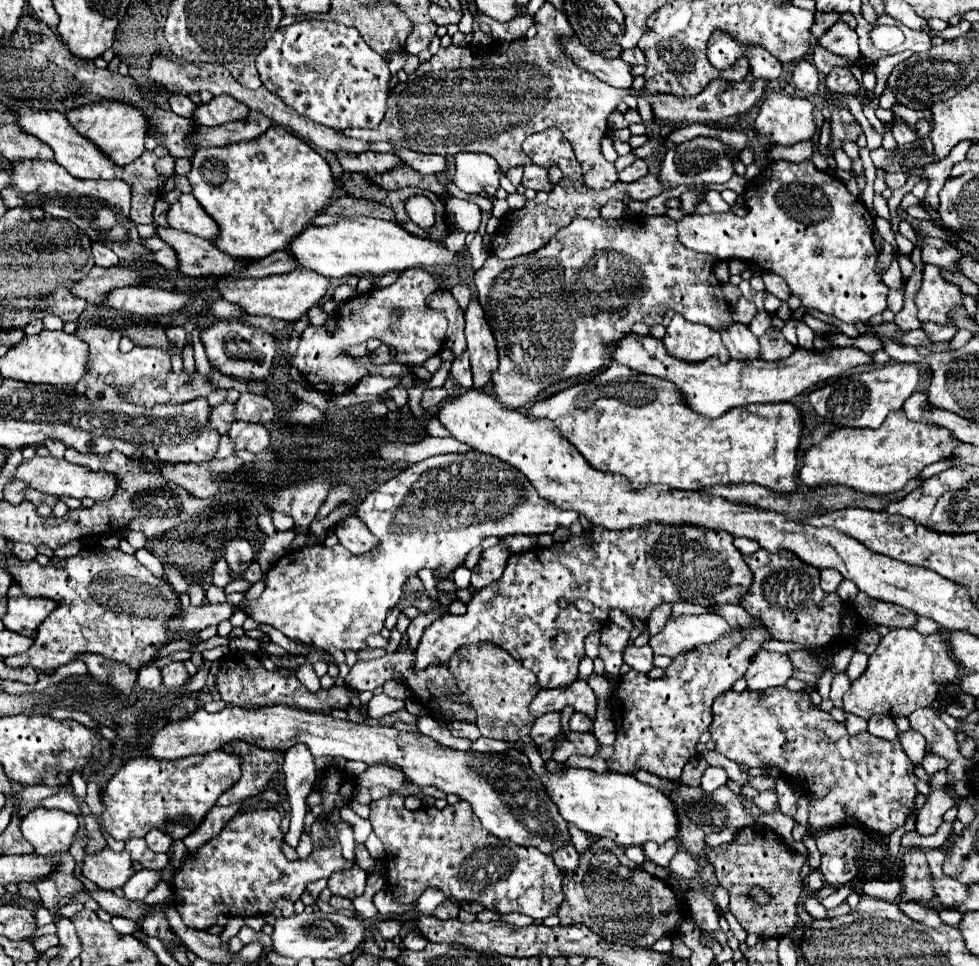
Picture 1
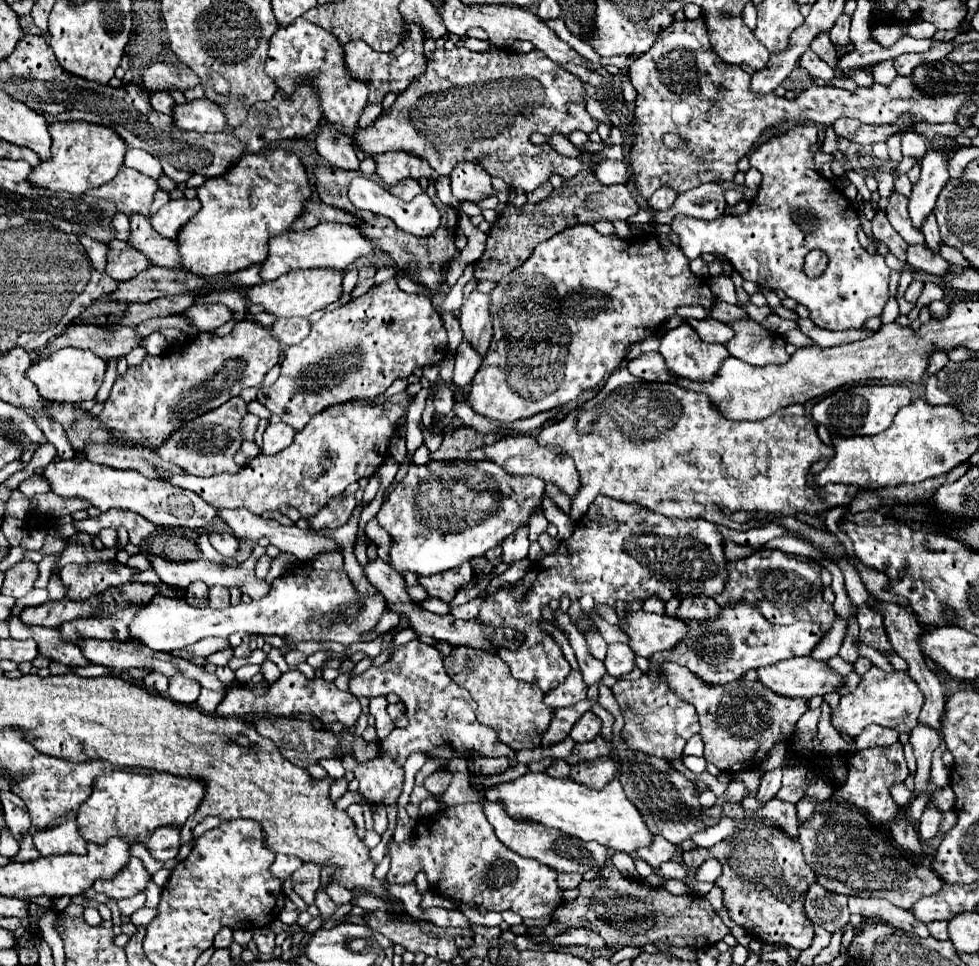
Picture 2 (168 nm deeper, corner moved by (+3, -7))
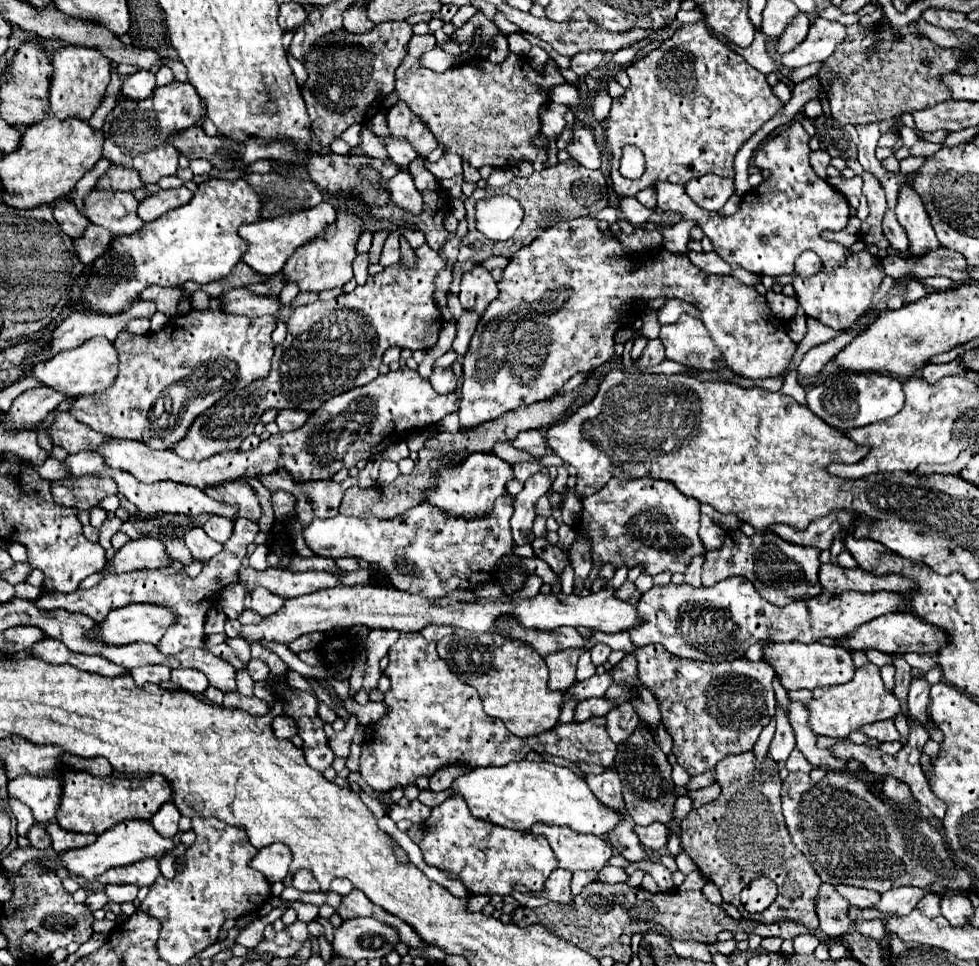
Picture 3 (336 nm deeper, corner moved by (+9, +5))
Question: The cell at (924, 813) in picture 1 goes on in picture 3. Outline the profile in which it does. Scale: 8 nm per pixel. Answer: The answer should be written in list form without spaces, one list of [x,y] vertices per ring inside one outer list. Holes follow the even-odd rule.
[[[913,677],[911,689],[909,689],[909,715],[919,721],[927,723],[927,709],[929,709],[929,689],[931,685],[927,683],[925,677]]]

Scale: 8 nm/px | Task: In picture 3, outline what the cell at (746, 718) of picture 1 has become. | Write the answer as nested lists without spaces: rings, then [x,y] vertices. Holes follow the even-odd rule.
[[[499,621],[499,631],[507,637],[519,637],[533,645],[543,657],[561,649],[593,649],[597,643],[605,643],[611,649],[623,649],[637,659],[639,679],[659,701],[661,721],[667,733],[673,737],[673,755],[677,763],[689,773],[699,775],[717,765],[723,757],[739,755],[753,749],[761,729],[775,715],[775,671],[767,661],[749,661],[745,657],[727,663],[703,663],[683,659],[667,653],[661,645],[635,647],[629,633],[599,633],[593,631],[589,639],[581,637],[577,629],[555,629],[551,633],[523,633],[515,629],[515,621]]]

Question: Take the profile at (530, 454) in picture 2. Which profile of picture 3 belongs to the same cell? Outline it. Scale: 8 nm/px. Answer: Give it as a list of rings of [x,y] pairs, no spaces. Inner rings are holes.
[[[523,431],[513,441],[513,447],[531,453],[533,457],[543,457],[547,453],[547,443],[543,443],[543,431]]]

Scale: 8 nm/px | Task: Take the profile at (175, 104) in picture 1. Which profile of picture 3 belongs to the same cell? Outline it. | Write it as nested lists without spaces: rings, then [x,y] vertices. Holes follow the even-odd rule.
[[[137,71],[135,75],[129,75],[129,77],[123,79],[121,93],[127,99],[147,99],[153,93],[155,87],[157,87],[157,83],[155,83],[155,75],[153,73]]]

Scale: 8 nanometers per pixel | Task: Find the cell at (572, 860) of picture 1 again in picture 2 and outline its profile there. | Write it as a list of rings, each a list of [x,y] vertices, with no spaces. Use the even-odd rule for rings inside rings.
[[[559,873],[557,875],[557,885],[561,889],[575,889],[581,879],[583,879],[581,873]]]

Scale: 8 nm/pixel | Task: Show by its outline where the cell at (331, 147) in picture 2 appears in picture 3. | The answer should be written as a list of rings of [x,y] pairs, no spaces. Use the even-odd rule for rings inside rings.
[[[385,21],[375,25],[371,31],[363,35],[349,33],[345,29],[339,29],[335,33],[329,33],[321,39],[317,39],[311,45],[311,51],[305,55],[305,69],[307,69],[307,81],[301,87],[309,117],[313,121],[313,135],[319,139],[323,147],[329,147],[329,143],[339,137],[349,125],[369,121],[381,107],[385,97],[395,89],[395,71],[403,57],[407,55],[407,43],[413,37],[413,27],[407,21]]]

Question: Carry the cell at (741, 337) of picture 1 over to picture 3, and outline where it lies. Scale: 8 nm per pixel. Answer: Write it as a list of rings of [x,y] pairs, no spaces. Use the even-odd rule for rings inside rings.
[[[667,299],[665,305],[657,311],[657,317],[659,317],[661,325],[669,325],[669,323],[675,323],[679,319],[679,315],[683,315],[683,313],[687,313],[691,317],[699,317],[699,311],[691,303],[685,303],[679,299]]]

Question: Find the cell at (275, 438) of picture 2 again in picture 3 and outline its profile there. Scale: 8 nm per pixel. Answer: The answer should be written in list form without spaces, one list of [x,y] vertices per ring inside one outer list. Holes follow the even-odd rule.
[[[283,409],[283,411],[279,411],[279,415],[277,415],[277,425],[279,425],[281,431],[293,431],[293,429],[303,427],[307,419],[309,419],[309,413],[307,413],[307,411]]]

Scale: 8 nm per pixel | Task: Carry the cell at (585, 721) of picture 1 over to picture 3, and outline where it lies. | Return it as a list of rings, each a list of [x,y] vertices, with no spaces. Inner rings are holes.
[[[591,697],[587,701],[579,701],[575,707],[575,721],[587,721],[587,717],[605,717],[617,705],[607,697]]]

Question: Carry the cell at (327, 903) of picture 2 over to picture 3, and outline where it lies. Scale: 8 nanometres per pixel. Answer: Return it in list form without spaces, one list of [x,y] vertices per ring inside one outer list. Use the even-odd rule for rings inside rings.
[[[301,869],[301,871],[297,871],[295,873],[295,877],[293,877],[293,887],[295,889],[299,889],[299,891],[319,891],[319,883],[315,881],[315,877],[313,877],[313,873],[311,871],[305,871],[305,869]]]

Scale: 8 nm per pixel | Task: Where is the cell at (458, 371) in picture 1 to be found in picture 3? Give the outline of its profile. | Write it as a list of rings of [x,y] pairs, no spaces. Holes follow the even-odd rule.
[[[463,311],[463,315],[457,321],[457,339],[453,341],[453,351],[463,357],[463,353],[467,353],[467,345],[477,329],[481,321],[481,315],[475,311]]]

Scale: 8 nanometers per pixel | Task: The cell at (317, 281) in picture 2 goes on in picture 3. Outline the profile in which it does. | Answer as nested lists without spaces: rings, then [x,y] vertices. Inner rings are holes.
[[[337,209],[337,219],[333,225],[325,229],[323,235],[307,241],[303,249],[297,249],[287,265],[283,267],[287,281],[295,281],[301,291],[325,291],[325,289],[335,289],[343,287],[351,277],[353,277],[353,259],[357,257],[355,245],[359,235],[365,231],[365,219],[357,213],[349,213],[343,209]]]

